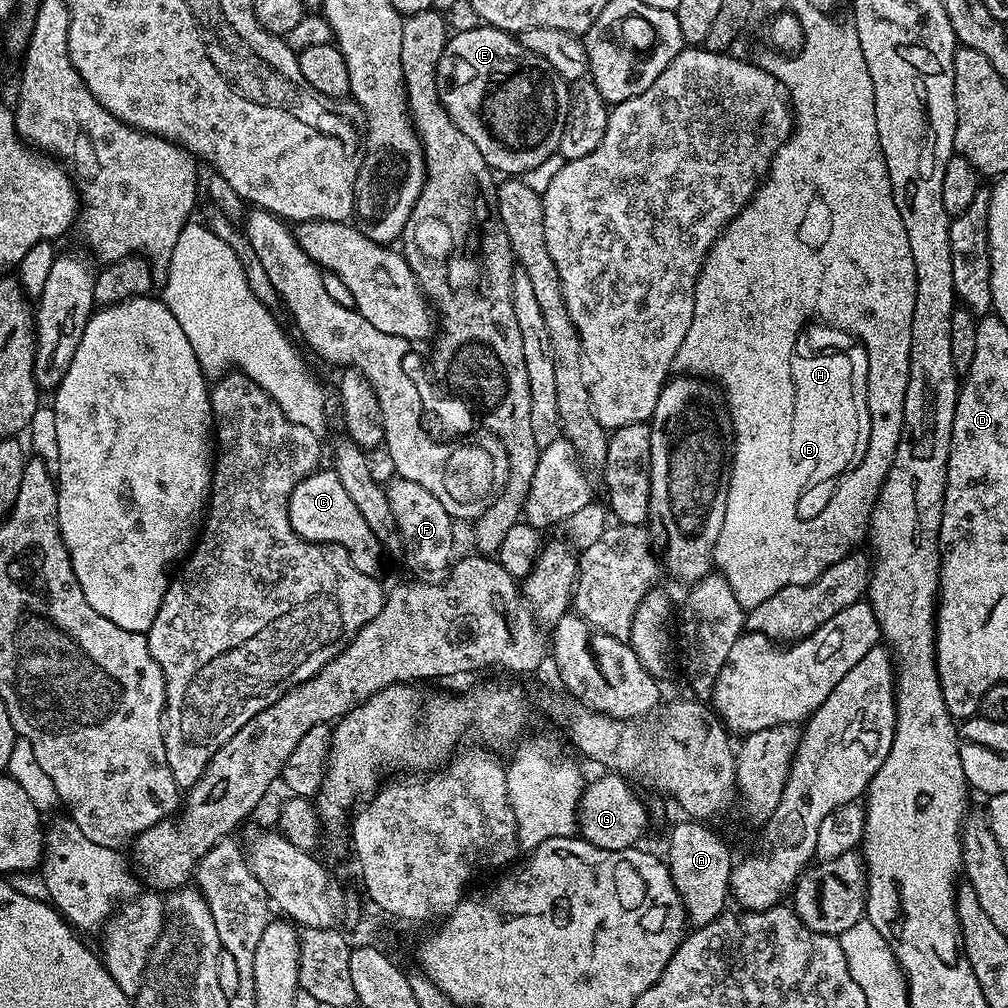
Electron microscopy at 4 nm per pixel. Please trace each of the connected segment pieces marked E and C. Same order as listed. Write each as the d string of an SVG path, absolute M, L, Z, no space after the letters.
M481 26L474 30L449 35L446 46L442 50L442 58L438 58L436 63L436 85L438 86L438 98L450 114L454 126L458 126L458 130L462 130L462 134L466 134L466 138L470 138L470 142L474 142L474 146L478 146L478 150L482 150L482 158L486 158L488 167L492 169L493 173L508 172L504 174L512 178L520 178L523 177L525 172L534 170L536 166L545 162L546 158L559 153L562 130L566 126L566 118L568 117L569 81L562 79L558 70L554 70L554 66L550 66L550 62L546 62L546 58L526 50L526 46L522 46L513 33L504 32L501 28Z
M317 470L310 473L302 482L298 482L288 499L288 517L290 526L296 532L301 534L316 532L317 541L337 544L346 549L350 562L354 562L354 566L358 566L362 574L374 577L381 575L380 567L386 559L385 553L380 547L378 538L374 536L374 530L366 526L366 518L358 514L358 506L354 506L354 501L350 494L346 494L342 482L338 482L336 472Z

